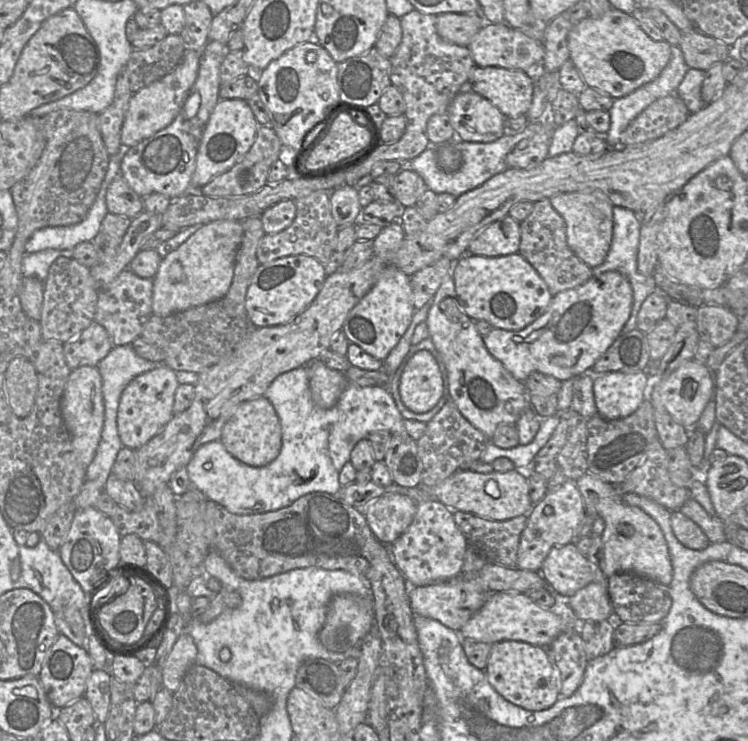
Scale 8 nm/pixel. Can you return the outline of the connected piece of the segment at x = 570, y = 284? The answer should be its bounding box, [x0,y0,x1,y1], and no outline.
[518,198,593,296]

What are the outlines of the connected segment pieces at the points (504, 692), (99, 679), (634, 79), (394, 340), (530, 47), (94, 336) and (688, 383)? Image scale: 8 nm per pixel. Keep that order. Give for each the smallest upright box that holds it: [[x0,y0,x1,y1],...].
[[484,640,561,710],[84,669,112,723],[568,8,671,99],[342,265,415,361],[468,22,544,71],[64,321,114,370],[644,359,715,428]]

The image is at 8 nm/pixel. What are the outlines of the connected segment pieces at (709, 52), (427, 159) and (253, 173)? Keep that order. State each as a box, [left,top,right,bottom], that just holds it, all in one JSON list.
[[679,29,731,71],[404,133,513,197],[201,125,286,197]]

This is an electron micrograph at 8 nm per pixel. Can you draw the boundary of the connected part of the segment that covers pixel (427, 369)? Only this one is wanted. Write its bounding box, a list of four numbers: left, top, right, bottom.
[399,350,443,414]

